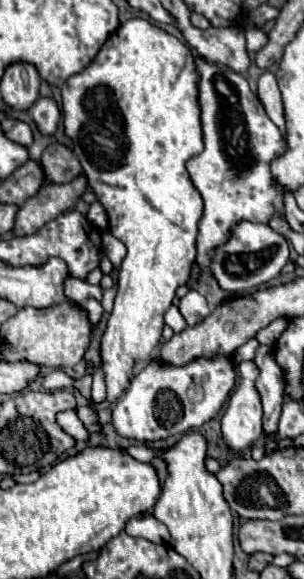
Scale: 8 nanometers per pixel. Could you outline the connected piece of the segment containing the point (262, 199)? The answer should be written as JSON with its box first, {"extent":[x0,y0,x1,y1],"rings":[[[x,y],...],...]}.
{"extent":[186,58,284,270],"rings":[[[196,58],[196,66],[200,72],[198,102],[202,110],[204,150],[186,162],[186,170],[204,200],[204,216],[198,226],[196,262],[200,268],[208,270],[212,264],[212,252],[228,242],[236,224],[256,222],[256,218],[260,224],[266,224],[274,212],[284,208],[282,190],[274,186],[270,172],[272,158],[284,152],[284,138],[242,74],[224,66],[208,64],[204,58]]]}

